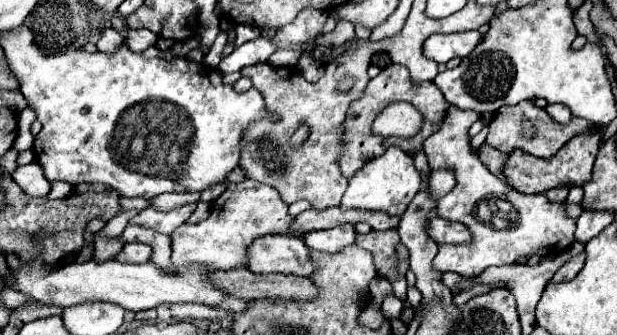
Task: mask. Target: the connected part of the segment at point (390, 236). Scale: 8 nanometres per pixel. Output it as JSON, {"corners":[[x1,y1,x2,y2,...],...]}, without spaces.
{"corners":[[387,229,387,231,371,231,367,235,357,235,355,245,373,255,377,273,391,283,395,297,403,301,407,295,407,281,405,275,395,271,399,241,401,239,397,235,397,229]]}

